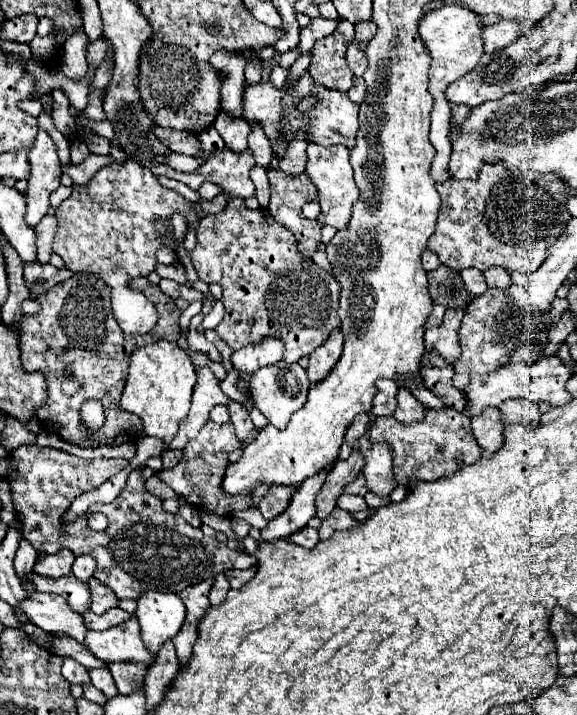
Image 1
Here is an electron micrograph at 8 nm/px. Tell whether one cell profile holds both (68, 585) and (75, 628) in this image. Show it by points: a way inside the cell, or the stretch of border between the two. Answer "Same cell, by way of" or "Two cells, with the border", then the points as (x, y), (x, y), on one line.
Two cells, with the border (35, 591), (60, 595), (61, 598), (65, 599), (65, 602), (68, 603), (68, 607), (72, 609), (72, 611), (81, 614)

